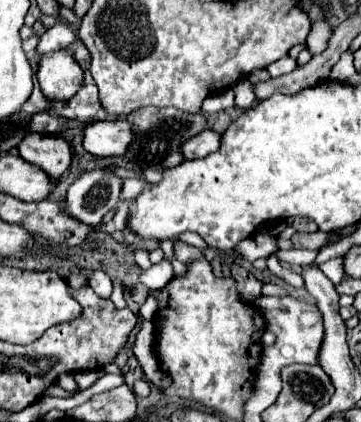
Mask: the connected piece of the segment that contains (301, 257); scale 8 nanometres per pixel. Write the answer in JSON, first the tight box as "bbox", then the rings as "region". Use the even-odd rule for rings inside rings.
{"bbox":[275,238,317,266],"region":[[[279,238],[279,244],[281,244],[279,248],[285,248],[285,250],[279,250],[275,256],[277,256],[279,260],[289,262],[289,264],[299,264],[299,266],[311,264],[311,262],[315,260],[315,256],[317,256],[315,250],[295,250],[293,244],[291,244],[291,240]],[[291,248],[293,248],[293,250],[291,250]]]}

